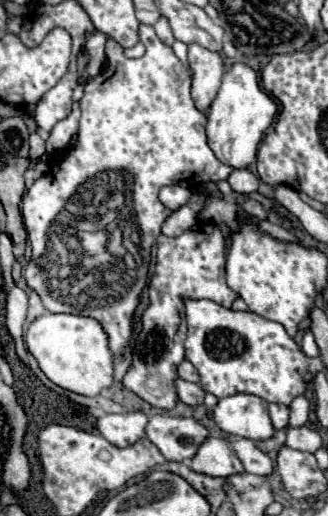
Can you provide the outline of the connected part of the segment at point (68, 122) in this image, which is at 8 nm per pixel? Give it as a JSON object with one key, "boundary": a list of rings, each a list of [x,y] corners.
{"boundary":[[[84,81],[74,89],[74,95],[72,95],[74,105],[72,105],[70,117],[66,117],[64,121],[56,123],[56,127],[52,129],[52,133],[50,133],[48,141],[46,141],[46,151],[52,153],[52,155],[62,155],[62,153],[66,151],[66,147],[70,145],[72,135],[74,135],[76,129],[78,129],[78,119],[80,119],[80,107],[78,107],[78,101],[82,99],[82,93],[84,93],[82,85],[84,85]]]}

